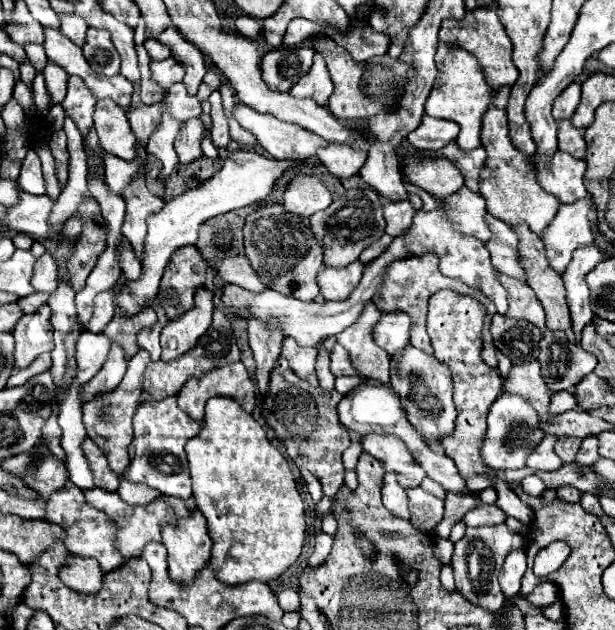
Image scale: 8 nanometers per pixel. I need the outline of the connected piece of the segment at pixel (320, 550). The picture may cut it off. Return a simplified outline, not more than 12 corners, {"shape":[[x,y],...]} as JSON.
{"shape":[[317,530],[315,550],[307,566],[319,564],[329,556],[333,536]]}

